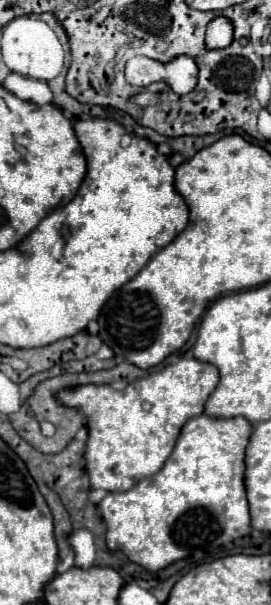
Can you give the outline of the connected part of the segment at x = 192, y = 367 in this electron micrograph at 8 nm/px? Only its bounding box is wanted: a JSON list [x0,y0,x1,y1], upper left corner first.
[57,357,219,491]

